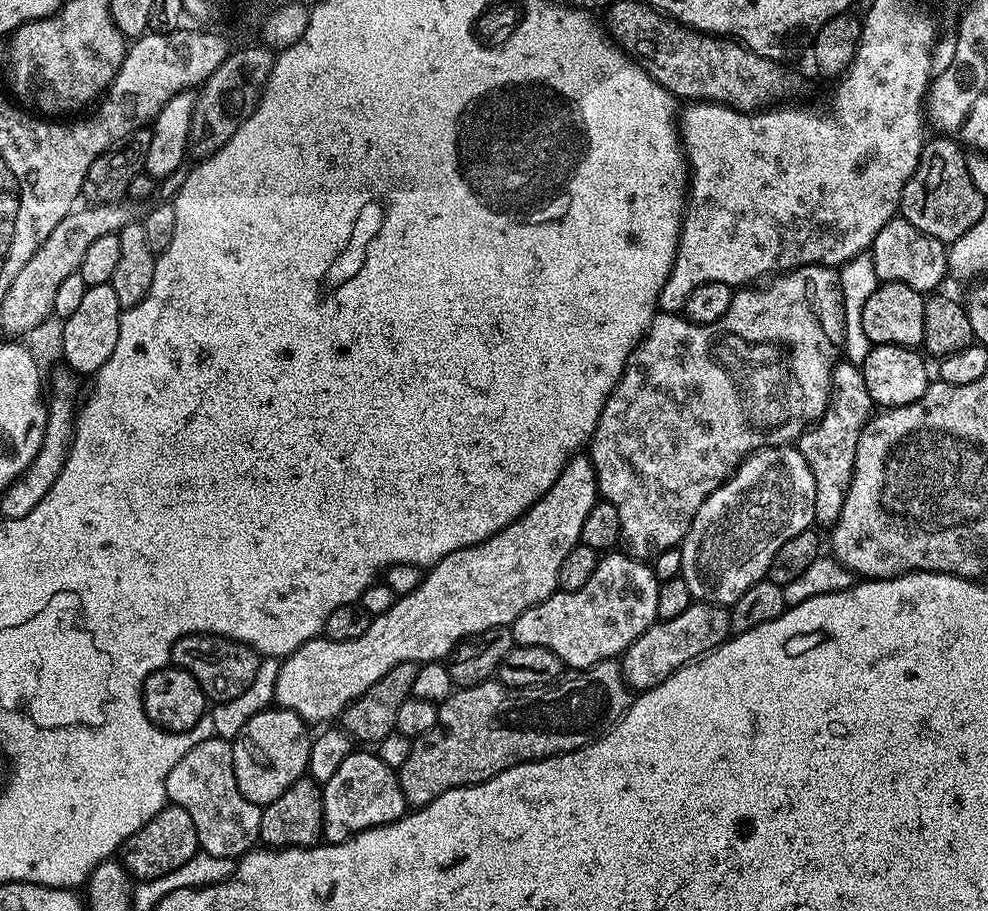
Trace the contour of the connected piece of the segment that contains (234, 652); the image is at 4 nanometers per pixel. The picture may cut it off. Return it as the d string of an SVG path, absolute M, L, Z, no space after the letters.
M197 634L182 636L170 649L170 660L175 667L186 670L202 686L209 701L221 704L230 698L238 698L254 674L258 674L261 657L248 644L239 644L237 640L227 640L225 636Z

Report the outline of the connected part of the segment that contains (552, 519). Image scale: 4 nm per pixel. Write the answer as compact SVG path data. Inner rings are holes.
M577 454L568 463L565 464L562 474L558 474L558 478L554 482L554 486L547 492L543 498L534 506L530 506L530 510L526 510L523 514L513 522L510 526L506 526L498 534L494 534L488 540L482 541L469 548L462 550L454 550L454 554L446 554L446 558L442 558L437 564L431 565L427 569L423 582L418 586L418 590L414 590L414 594L406 594L399 597L394 606L390 606L390 610L386 610L386 614L375 617L373 619L370 630L366 630L366 634L362 634L362 638L354 638L350 642L334 642L327 638L317 638L308 640L298 650L294 650L290 655L283 657L280 669L278 670L278 682L276 683L275 703L281 708L290 710L294 714L298 714L309 725L323 725L325 722L332 720L341 715L344 709L348 707L352 701L357 700L363 692L370 690L370 686L374 686L374 682L378 682L378 678L382 678L382 674L386 674L386 670L394 670L394 666L398 666L402 662L440 662L451 656L452 651L456 649L456 645L462 640L467 640L470 636L477 636L479 632L485 632L491 628L502 628L511 626L530 606L534 606L538 602L542 602L558 588L558 570L562 570L562 558L566 558L566 554L570 554L570 550L574 550L574 546L580 543L580 535L582 534L582 522L586 522L586 514L590 514L590 510L598 502L598 489L596 487L596 472L592 469L591 459L587 455Z

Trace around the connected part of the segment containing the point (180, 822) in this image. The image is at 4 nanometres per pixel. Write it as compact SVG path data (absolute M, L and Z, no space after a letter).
M169 803L158 814L154 814L154 818L150 818L150 822L142 826L142 830L126 838L126 842L118 849L118 859L128 871L129 877L137 881L153 880L190 862L199 848L198 834L194 830L190 814L186 814L186 810L182 810L177 804Z

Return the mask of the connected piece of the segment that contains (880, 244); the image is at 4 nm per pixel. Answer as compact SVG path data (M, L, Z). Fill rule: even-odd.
M894 218L886 222L882 230L878 230L870 253L880 282L902 282L921 294L935 293L944 276L949 275L948 248L945 241L930 238L930 234L922 234L922 230L910 226L910 222L903 218Z

